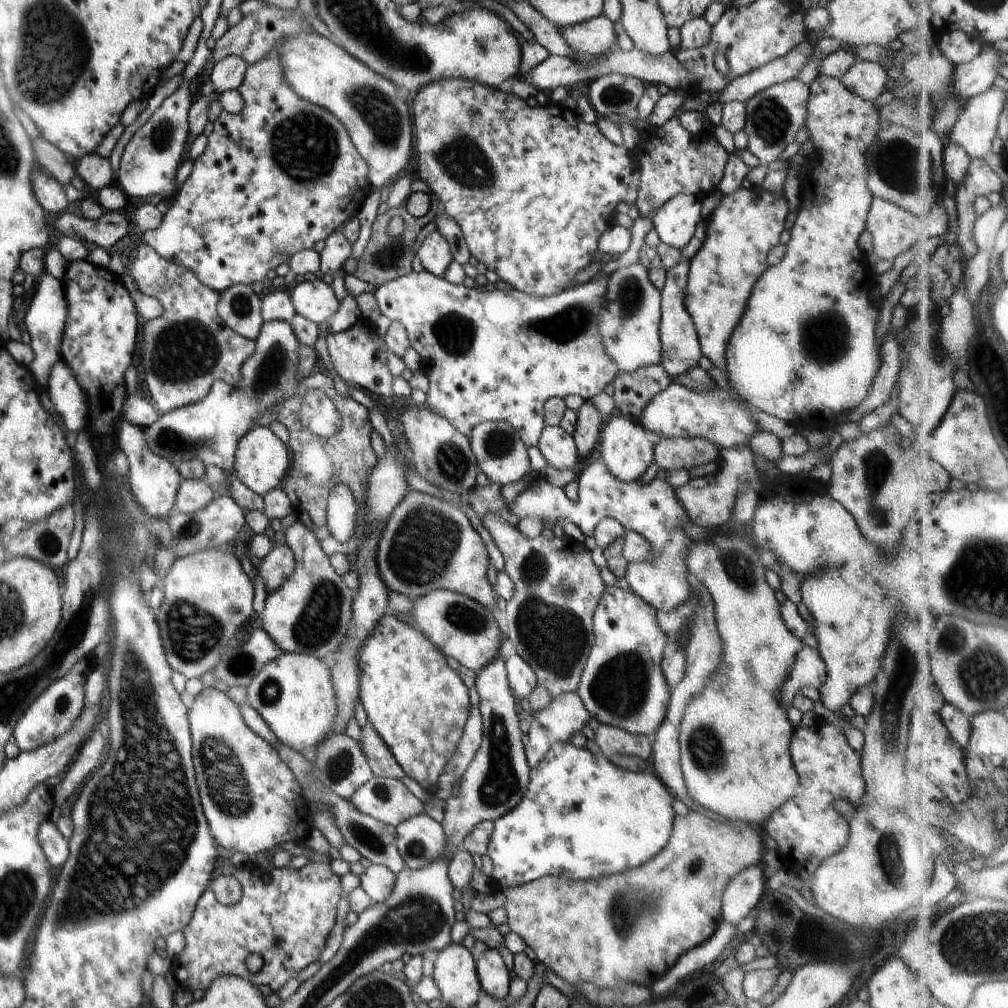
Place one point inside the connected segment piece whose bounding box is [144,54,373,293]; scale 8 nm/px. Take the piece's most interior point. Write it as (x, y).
(282, 174)

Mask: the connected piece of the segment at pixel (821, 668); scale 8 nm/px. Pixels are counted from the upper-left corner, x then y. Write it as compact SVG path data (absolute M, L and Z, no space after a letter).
M808 641L796 654L791 673L780 688L780 706L788 709L803 687L820 688L826 679L826 666L815 644Z

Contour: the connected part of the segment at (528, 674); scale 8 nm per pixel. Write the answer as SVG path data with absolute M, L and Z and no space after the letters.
M518 655L505 659L507 680L515 697L525 702L537 688L537 678L532 668Z

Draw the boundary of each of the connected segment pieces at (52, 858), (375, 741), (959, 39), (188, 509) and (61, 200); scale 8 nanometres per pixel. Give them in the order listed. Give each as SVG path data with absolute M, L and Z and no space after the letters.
M50 820L40 824L38 843L52 867L61 868L66 863L69 856L69 842Z
M370 726L362 730L362 740L360 742L362 750L368 758L373 777L386 777L400 780L405 776L400 764L392 752L385 746L378 734Z
M963 31L947 33L939 42L948 58L958 65L976 60L983 52L983 43Z
M185 479L179 487L175 510L183 514L192 514L206 508L214 499L215 493L207 486L206 481Z
M40 170L32 172L32 190L40 206L50 214L62 214L69 206L68 198L52 176L46 176Z

